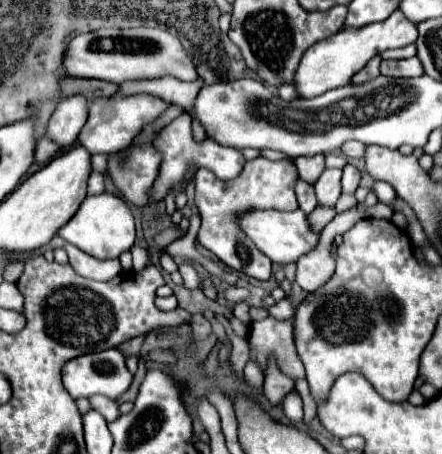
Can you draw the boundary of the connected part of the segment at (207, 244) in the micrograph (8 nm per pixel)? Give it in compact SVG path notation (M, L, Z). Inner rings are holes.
M262 156L246 162L242 174L228 182L222 182L210 170L204 170L204 168L198 170L194 176L194 184L196 184L194 204L202 216L202 226L198 232L200 244L204 248L208 248L210 252L214 252L230 268L240 270L258 280L268 280L272 276L272 262L238 228L236 216L238 216L238 212L244 212L250 208L296 210L298 208L298 200L294 194L296 176L298 176L298 172L292 162L272 162Z

